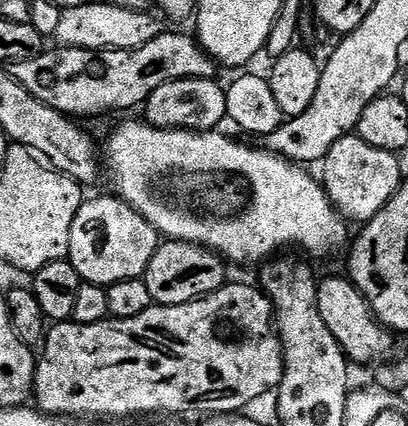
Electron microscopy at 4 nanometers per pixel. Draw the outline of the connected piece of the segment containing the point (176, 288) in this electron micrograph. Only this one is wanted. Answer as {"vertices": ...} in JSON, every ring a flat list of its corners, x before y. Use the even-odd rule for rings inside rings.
{"vertices":[[165,239,154,258,150,258,142,278,146,282,146,290,150,290,150,298,156,304,185,304,201,300,224,287,229,279,224,267,226,261,217,252,211,252,200,244]]}

